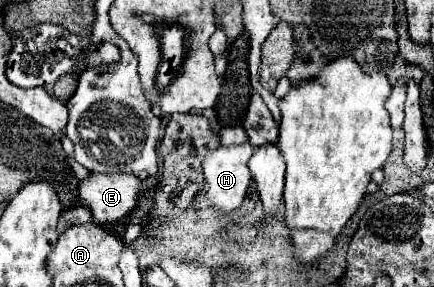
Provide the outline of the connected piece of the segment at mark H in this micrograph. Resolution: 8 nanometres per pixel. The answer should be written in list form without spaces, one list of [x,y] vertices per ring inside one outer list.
[[[220,145],[218,149],[214,149],[212,153],[206,155],[202,169],[204,169],[204,179],[206,179],[206,199],[210,203],[210,207],[222,215],[236,211],[248,191],[248,185],[252,181],[252,173],[248,169],[248,159],[252,155],[252,145],[232,145],[232,147],[224,147]]]

